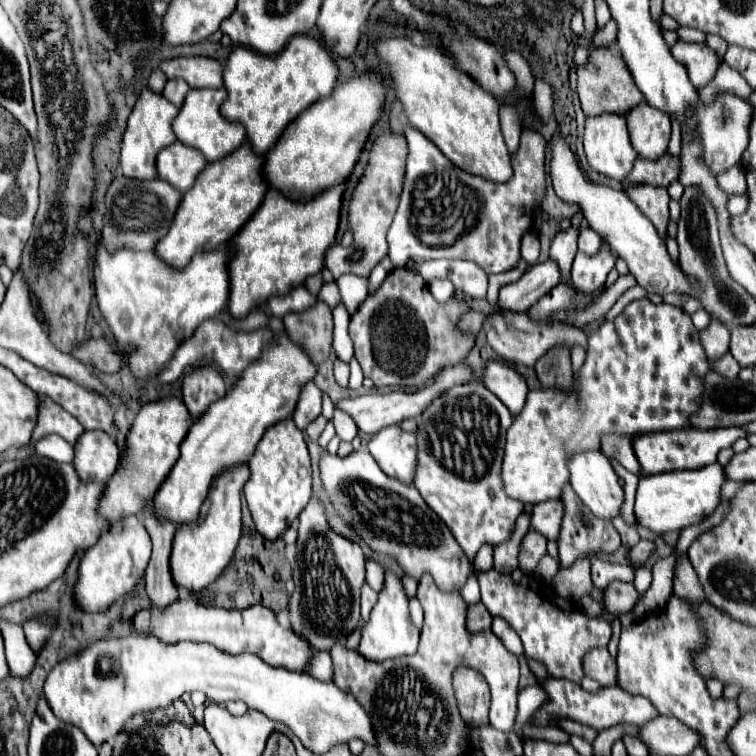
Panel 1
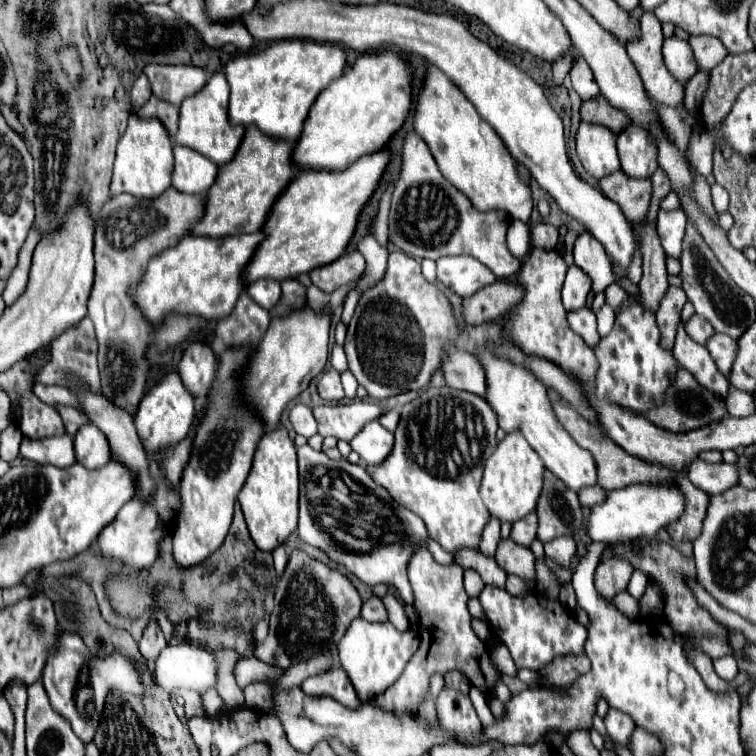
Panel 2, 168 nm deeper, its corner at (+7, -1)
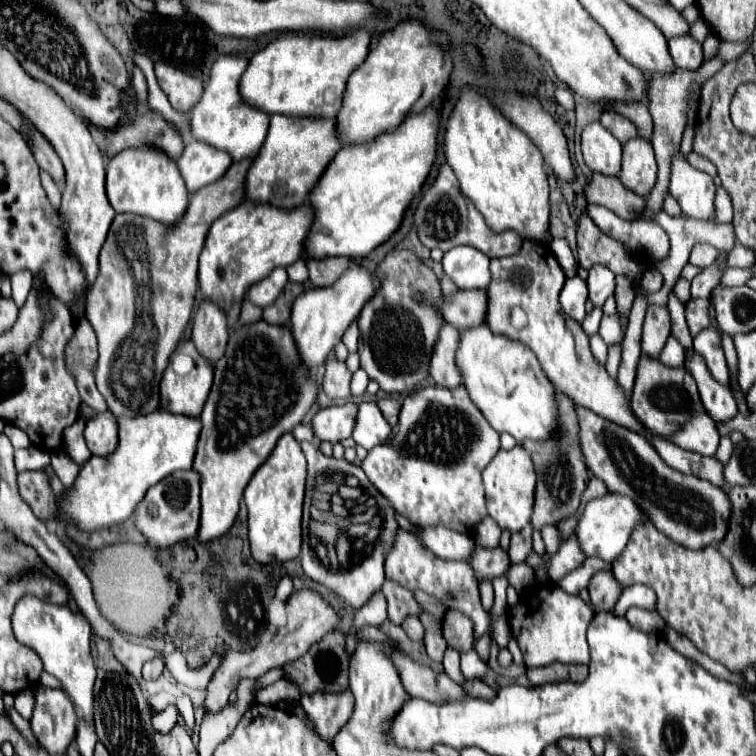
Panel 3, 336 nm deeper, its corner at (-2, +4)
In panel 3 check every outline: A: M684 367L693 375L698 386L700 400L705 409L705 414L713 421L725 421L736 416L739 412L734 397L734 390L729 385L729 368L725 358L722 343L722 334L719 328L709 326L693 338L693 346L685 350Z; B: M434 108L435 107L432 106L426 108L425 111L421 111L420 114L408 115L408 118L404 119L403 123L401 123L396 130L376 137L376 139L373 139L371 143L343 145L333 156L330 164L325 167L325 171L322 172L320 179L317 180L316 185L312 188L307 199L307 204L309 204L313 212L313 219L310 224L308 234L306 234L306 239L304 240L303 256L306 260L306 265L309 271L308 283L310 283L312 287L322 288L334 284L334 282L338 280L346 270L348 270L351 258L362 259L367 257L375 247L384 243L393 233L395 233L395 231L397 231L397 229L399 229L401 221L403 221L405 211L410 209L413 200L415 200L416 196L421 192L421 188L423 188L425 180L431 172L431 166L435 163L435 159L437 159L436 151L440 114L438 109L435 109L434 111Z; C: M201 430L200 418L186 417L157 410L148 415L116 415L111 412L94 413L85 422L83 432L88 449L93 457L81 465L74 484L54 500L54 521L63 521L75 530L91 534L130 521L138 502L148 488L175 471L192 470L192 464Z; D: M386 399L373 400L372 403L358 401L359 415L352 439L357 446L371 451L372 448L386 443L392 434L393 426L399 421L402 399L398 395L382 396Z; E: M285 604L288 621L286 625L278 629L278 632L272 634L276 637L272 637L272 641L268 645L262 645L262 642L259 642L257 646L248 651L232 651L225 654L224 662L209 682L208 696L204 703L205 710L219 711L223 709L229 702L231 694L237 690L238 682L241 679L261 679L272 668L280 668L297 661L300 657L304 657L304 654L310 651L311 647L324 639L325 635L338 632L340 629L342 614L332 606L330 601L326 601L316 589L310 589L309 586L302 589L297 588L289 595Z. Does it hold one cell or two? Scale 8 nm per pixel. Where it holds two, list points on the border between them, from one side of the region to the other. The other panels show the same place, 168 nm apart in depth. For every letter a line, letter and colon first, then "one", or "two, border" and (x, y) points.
A: two, border (693, 346), (703, 357), (711, 374), (720, 382), (728, 385)
B: two, border (349, 259), (342, 255), (306, 260)
C: two, border (115, 416), (117, 436), (115, 448), (107, 455), (93, 455)
D: two, border (376, 400), (381, 414), (392, 426)
E: one

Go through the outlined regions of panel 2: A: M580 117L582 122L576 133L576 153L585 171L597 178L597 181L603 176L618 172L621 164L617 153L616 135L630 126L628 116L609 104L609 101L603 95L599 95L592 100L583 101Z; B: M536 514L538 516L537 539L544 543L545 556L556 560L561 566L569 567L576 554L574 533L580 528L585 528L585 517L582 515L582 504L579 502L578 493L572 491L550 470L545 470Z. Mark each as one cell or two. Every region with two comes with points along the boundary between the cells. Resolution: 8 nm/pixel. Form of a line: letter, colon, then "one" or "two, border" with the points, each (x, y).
A: two, border (582, 122), (586, 121), (604, 125), (615, 135)
B: two, border (572, 537), (567, 534), (557, 535), (544, 543)

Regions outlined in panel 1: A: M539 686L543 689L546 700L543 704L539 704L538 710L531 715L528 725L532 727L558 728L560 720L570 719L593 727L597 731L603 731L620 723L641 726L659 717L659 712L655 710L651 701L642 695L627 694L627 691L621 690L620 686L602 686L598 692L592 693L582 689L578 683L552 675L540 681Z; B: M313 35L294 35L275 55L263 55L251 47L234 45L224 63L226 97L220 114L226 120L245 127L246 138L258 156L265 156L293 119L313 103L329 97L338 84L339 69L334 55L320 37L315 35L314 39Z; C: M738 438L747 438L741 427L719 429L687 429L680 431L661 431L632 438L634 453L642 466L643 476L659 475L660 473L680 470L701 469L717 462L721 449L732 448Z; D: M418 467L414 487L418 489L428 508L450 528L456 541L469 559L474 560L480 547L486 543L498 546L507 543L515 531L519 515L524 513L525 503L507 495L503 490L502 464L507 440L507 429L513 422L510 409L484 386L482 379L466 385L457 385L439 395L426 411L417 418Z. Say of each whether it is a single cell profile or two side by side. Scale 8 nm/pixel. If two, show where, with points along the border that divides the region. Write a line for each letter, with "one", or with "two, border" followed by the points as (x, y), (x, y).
A: one
B: one
C: one
D: one

